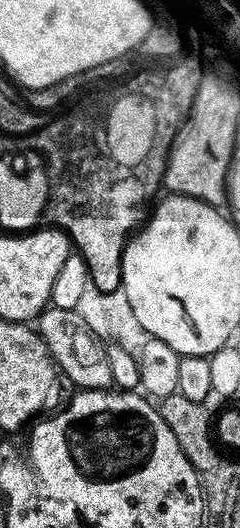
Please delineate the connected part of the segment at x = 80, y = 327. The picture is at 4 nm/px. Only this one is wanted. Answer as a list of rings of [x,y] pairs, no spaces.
[[[48,306],[39,314],[37,330],[43,336],[45,345],[51,354],[51,361],[56,368],[76,388],[84,391],[106,391],[114,384],[113,371],[109,365],[107,348],[104,340],[96,335],[94,326],[79,316],[78,310],[57,309]]]

